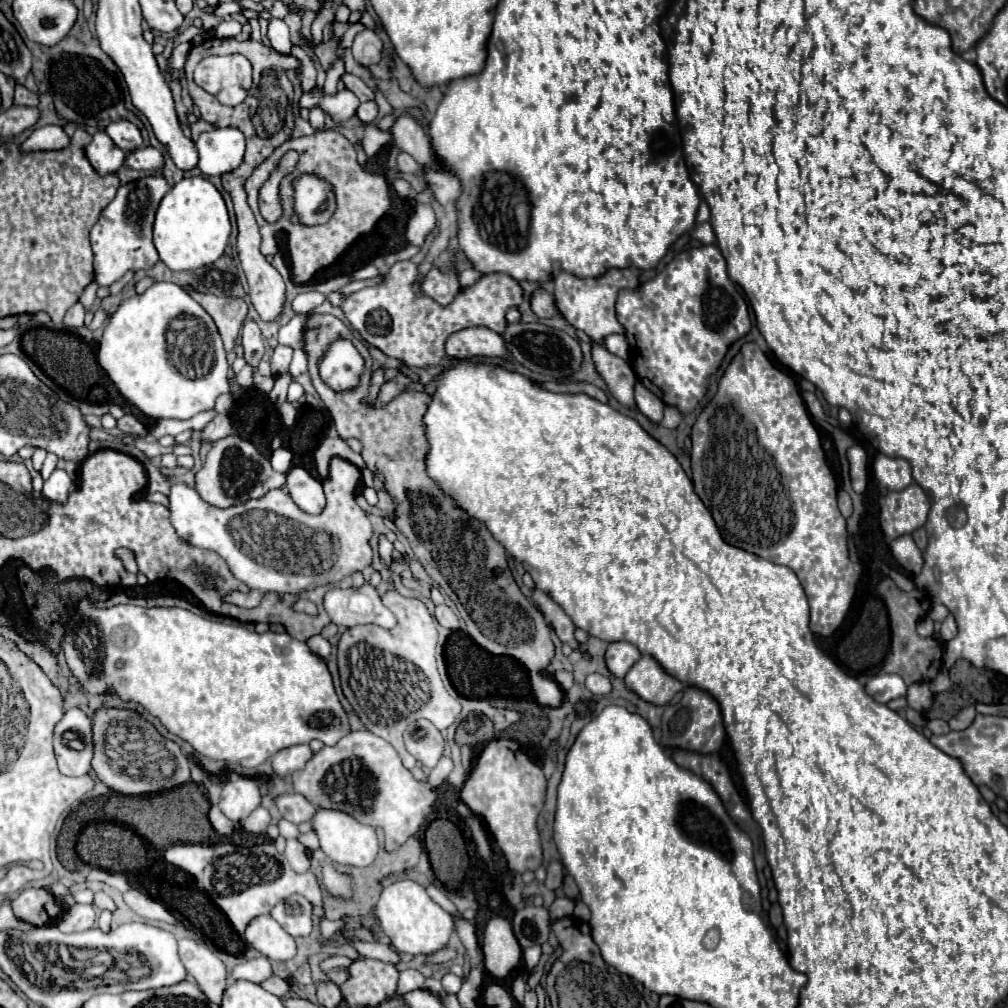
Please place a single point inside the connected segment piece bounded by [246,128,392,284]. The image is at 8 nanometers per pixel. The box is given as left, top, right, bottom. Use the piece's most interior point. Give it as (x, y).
(363, 198)

